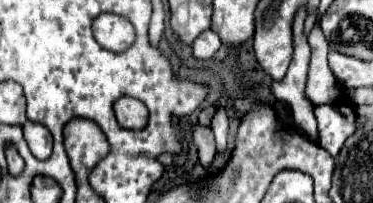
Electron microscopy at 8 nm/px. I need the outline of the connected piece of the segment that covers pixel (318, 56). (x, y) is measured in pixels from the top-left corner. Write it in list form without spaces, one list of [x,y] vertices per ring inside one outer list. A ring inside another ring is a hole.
[[[317,26],[309,32],[309,46],[311,46],[311,62],[307,74],[309,92],[305,94],[311,96],[313,104],[335,102],[339,94],[339,84],[327,64],[327,54],[329,54],[327,40],[325,36],[321,36],[321,30]]]

